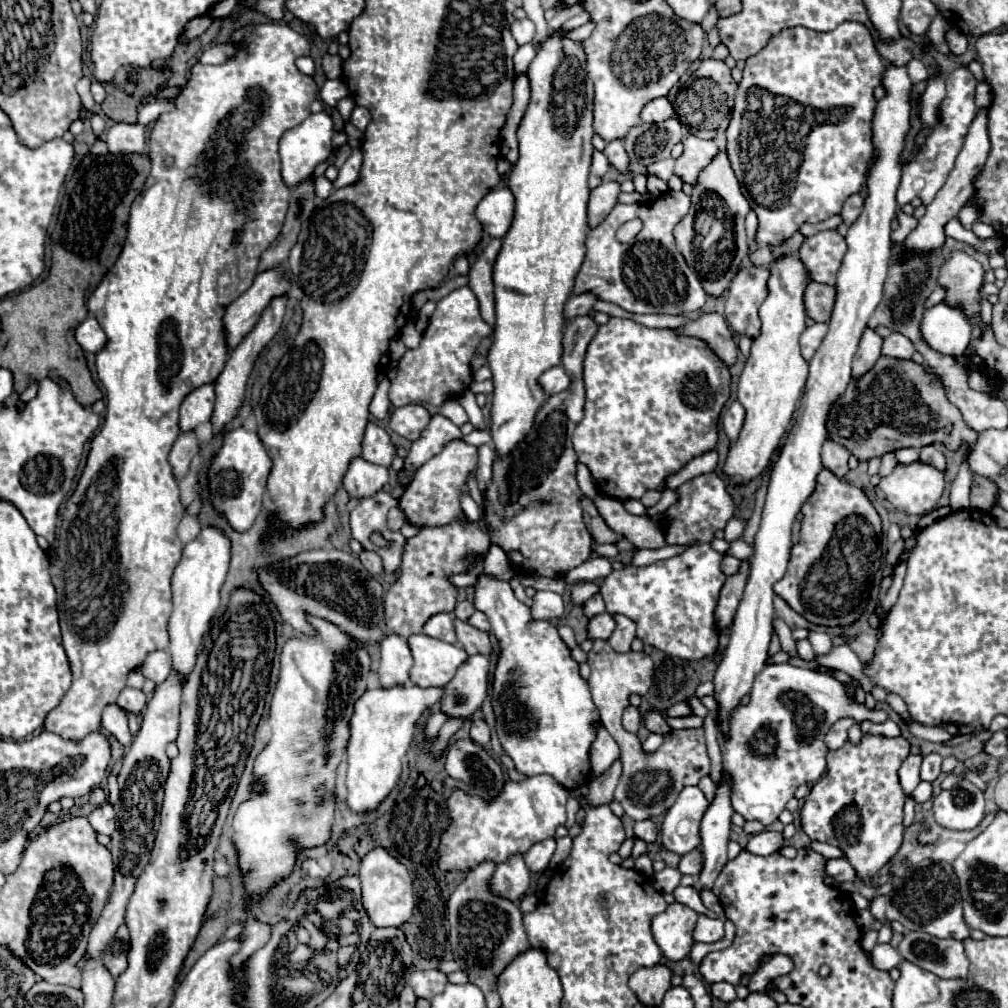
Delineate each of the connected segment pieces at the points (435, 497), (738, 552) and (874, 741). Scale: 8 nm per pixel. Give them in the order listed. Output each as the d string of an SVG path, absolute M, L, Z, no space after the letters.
M451 440L435 458L431 458L431 462L425 462L399 498L399 508L403 510L407 522L417 528L445 526L455 520L465 522L467 518L461 508L461 496L469 494L467 480L477 472L477 458L477 446L471 446L463 440Z
M735 540L735 542L731 542L729 554L735 556L735 558L741 558L741 560L747 560L753 554L753 546L747 544L747 542L743 542L743 540Z
M863 736L859 746L845 742L843 748L827 754L827 776L811 788L801 808L801 828L811 840L829 842L845 852L857 872L857 884L869 882L901 848L903 802L897 768L909 754L905 738Z

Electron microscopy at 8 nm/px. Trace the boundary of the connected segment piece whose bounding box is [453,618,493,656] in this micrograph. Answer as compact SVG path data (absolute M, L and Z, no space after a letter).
M457 618L453 622L455 622L455 630L457 630L457 640L469 656L473 656L473 654L489 656L493 652L487 632L481 632L481 630L477 630L477 628L473 628L467 622L457 620Z

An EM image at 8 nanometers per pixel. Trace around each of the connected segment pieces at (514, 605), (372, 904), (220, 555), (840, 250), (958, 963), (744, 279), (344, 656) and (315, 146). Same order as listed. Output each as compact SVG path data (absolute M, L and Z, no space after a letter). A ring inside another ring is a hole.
M467 554L469 562L467 574L475 576L475 608L481 610L499 640L501 656L497 662L493 678L493 710L497 716L497 734L503 744L503 750L513 758L515 768L527 776L551 774L561 786L573 790L589 782L591 764L589 764L589 746L595 740L595 730L591 728L593 720L599 720L597 706L591 700L587 682L579 676L579 664L571 658L569 648L557 634L557 628L545 620L531 620L531 610L521 600L515 598L509 582L499 580L491 574L485 574L483 558L477 554Z
M377 846L363 856L359 876L363 886L363 904L375 926L401 926L405 920L409 920L415 906L415 890L411 872L399 858Z
M205 526L195 540L183 546L181 562L177 564L171 578L173 614L169 618L169 656L173 660L173 668L181 674L189 674L193 670L203 634L209 630L211 620L219 608L219 588L225 582L229 568L229 550L231 542L217 526Z
M829 230L805 238L799 256L803 258L807 270L811 270L811 280L821 284L835 284L845 252L845 238L837 230Z
M907 932L899 944L901 958L915 962L919 968L937 974L939 978L967 978L969 958L959 940L939 940L925 932Z
M765 266L741 268L733 278L725 298L725 318L737 334L755 338L759 334L757 308L767 296L767 274Z
M309 618L317 628L317 636L291 638L285 642L281 652L281 672L277 690L271 700L271 730L273 736L267 748L255 760L255 776L263 782L265 792L253 794L251 800L243 802L233 818L233 842L239 852L239 864L245 872L243 882L249 894L261 896L271 884L289 876L295 864L295 852L305 846L317 846L327 842L329 828L333 822L333 800L331 790L335 788L335 768L341 760L341 750L349 738L349 718L355 698L367 690L371 676L371 658L363 646L351 642L337 626L323 622L321 618Z
M317 112L309 114L299 126L287 130L279 142L279 154L281 154L281 176L283 182L293 188L299 182L303 182L313 170L331 154L333 150L333 118L327 112Z

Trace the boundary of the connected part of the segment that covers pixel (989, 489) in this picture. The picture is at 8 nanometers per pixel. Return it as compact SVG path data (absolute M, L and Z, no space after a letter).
M973 474L973 486L971 486L971 508L977 508L977 510L991 510L997 502L997 486L993 480L985 478L985 476L979 476L979 474Z

